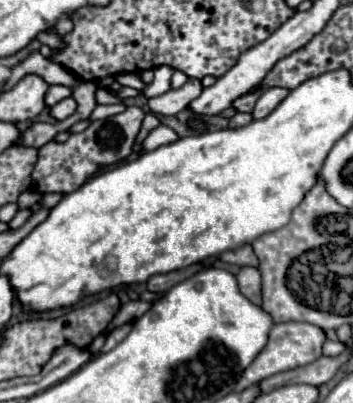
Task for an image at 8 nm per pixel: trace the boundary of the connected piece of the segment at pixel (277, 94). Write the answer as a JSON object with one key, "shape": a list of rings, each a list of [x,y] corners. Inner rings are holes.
{"shape":[[[270,88],[270,90],[266,90],[266,92],[258,98],[252,116],[254,116],[256,120],[266,118],[286,96],[288,96],[288,90],[286,90],[286,88]]]}

